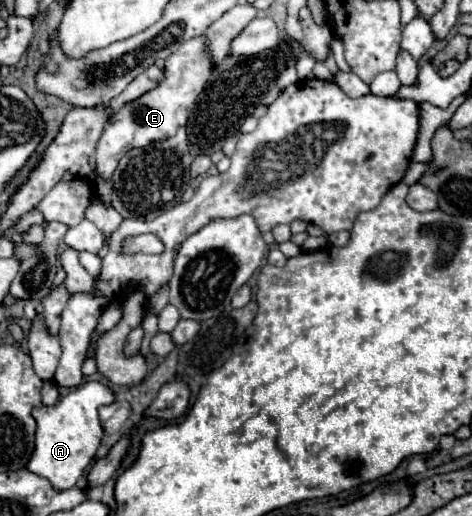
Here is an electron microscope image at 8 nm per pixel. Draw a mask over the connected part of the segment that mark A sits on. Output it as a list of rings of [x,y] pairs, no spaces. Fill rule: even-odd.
[[[89,381],[75,387],[59,403],[51,407],[33,409],[33,417],[37,421],[37,435],[35,435],[35,453],[27,463],[27,469],[39,477],[49,479],[49,483],[59,491],[75,487],[101,445],[103,427],[99,423],[97,411],[99,407],[111,405],[115,401],[117,395],[107,385],[99,381]]]

